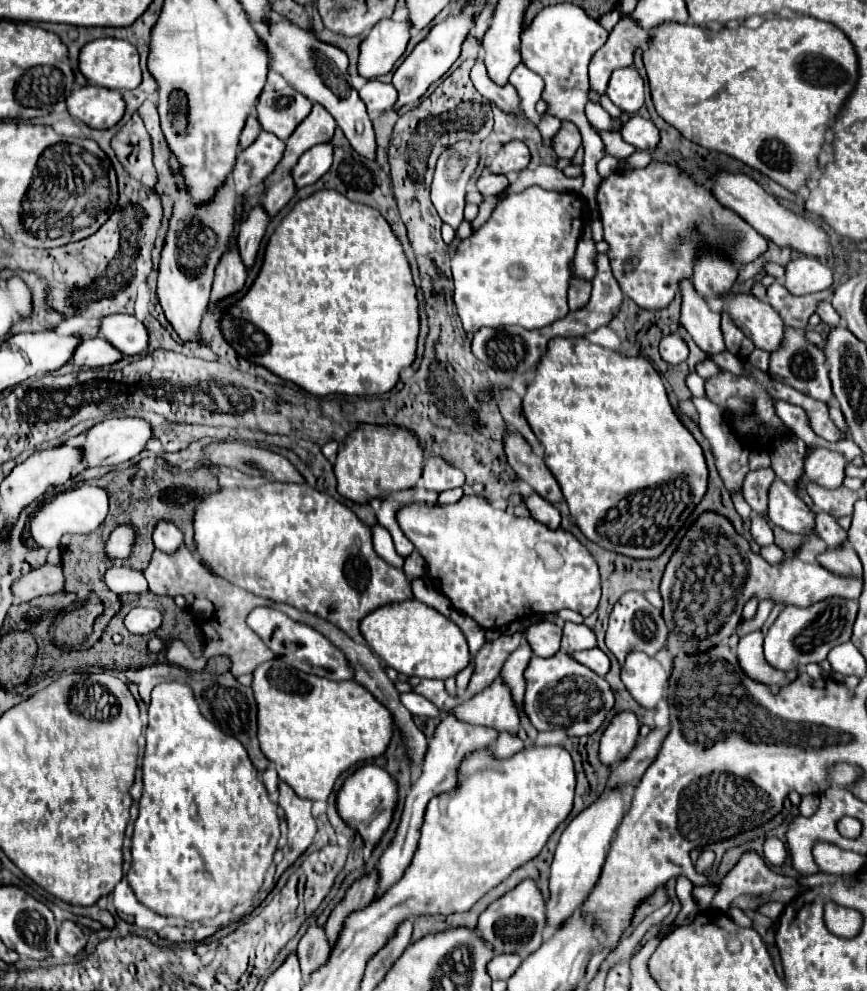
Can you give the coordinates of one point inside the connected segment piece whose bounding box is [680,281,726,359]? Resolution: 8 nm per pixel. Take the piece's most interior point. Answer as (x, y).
(704, 325)

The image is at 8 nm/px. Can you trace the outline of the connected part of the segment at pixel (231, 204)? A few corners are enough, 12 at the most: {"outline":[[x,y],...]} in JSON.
{"outline":[[232,183],[194,209],[180,185],[158,301],[182,343],[200,325],[234,241]]}

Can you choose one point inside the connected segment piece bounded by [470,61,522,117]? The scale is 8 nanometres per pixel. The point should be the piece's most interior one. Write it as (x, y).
(506, 99)

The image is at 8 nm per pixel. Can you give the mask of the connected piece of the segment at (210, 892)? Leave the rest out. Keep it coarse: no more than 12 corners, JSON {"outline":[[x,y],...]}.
{"outline":[[154,687],[126,879],[202,921],[280,839],[242,743]]}

